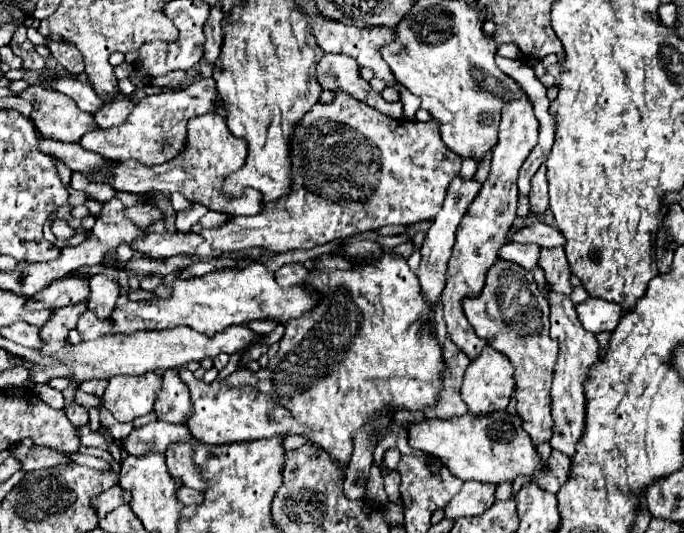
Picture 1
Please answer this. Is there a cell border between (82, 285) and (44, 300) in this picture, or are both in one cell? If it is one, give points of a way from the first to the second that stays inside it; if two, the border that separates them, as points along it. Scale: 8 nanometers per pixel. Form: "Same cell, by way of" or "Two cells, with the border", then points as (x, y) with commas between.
Same cell, by way of (48, 296)

